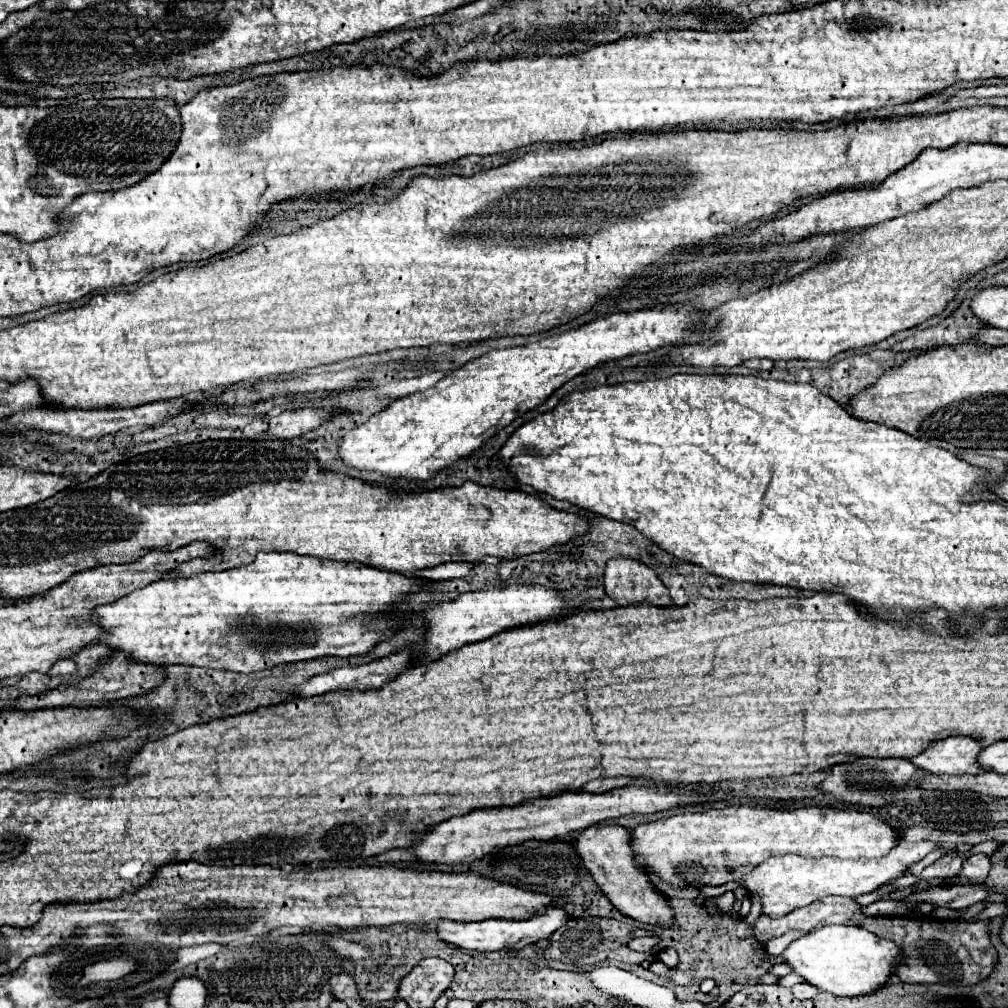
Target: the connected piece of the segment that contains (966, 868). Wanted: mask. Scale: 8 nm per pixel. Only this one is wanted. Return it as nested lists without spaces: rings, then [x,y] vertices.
[[[970,855],[960,869],[960,877],[970,883],[984,883],[988,871],[990,871],[990,859],[986,855]]]

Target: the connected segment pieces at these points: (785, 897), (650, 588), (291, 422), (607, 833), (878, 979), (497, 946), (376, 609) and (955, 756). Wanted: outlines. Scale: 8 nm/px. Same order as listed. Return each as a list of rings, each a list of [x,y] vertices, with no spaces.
[[[918,841],[918,843],[898,843],[892,851],[880,859],[838,859],[838,857],[822,857],[822,859],[806,859],[800,855],[782,855],[770,857],[760,863],[750,875],[740,879],[740,885],[748,889],[748,893],[758,893],[762,899],[762,913],[772,917],[782,917],[792,909],[810,905],[816,899],[838,895],[838,897],[860,897],[876,891],[880,885],[894,881],[914,863],[920,863],[930,851],[936,851],[938,843],[934,841]]]
[[[614,557],[606,563],[604,587],[606,595],[612,597],[618,605],[642,601],[658,603],[658,607],[672,605],[668,589],[656,571],[630,557]]]
[[[294,409],[284,411],[268,421],[268,435],[274,439],[294,439],[304,435],[306,431],[318,427],[328,419],[332,409]]]
[[[600,823],[600,825],[592,825],[580,831],[576,845],[586,869],[592,873],[594,881],[600,885],[600,889],[606,893],[606,897],[614,903],[614,907],[620,913],[648,925],[672,925],[674,915],[672,915],[672,909],[668,907],[668,901],[664,899],[664,895],[654,891],[646,873],[640,871],[640,867],[636,867],[628,839],[630,839],[628,829],[620,825]]]
[[[826,925],[794,939],[784,949],[782,957],[794,973],[806,979],[806,983],[832,995],[856,997],[876,991],[892,977],[892,967],[896,965],[896,959],[900,959],[900,951],[896,951],[892,941],[880,939],[862,927]]]
[[[560,905],[548,907],[548,911],[532,915],[528,919],[484,919],[476,923],[456,923],[456,921],[438,921],[438,933],[446,943],[454,943],[462,949],[474,951],[500,951],[500,949],[522,949],[524,945],[548,939],[558,927],[568,921],[568,911]]]
[[[260,553],[256,555],[256,561],[250,565],[242,565],[228,571],[216,571],[216,573],[198,573],[188,579],[162,579],[156,583],[150,583],[142,589],[136,589],[134,593],[92,609],[90,621],[100,627],[100,643],[106,643],[114,651],[128,653],[130,661],[136,663],[152,663],[152,665],[196,665],[196,667],[210,667],[210,669],[226,669],[236,673],[254,673],[262,669],[270,669],[272,665],[280,665],[286,661],[306,661],[306,659],[318,659],[324,655],[336,655],[336,657],[350,657],[350,655],[364,655],[368,653],[378,641],[384,641],[384,631],[392,627],[390,621],[376,619],[380,613],[388,611],[390,605],[400,603],[402,597],[410,591],[418,591],[420,583],[416,577],[404,577],[400,573],[380,571],[376,567],[368,567],[362,563],[340,563],[340,561],[318,561],[312,557],[300,557],[294,553]]]
[[[962,735],[948,737],[940,741],[932,741],[920,755],[910,761],[936,775],[976,775],[980,765],[976,763],[976,755],[982,751],[980,743],[974,739],[966,739]]]

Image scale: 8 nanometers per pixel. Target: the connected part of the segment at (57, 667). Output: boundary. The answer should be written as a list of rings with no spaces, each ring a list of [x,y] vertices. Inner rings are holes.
[[[60,659],[52,665],[52,669],[48,671],[48,677],[58,677],[58,675],[76,675],[78,665],[72,659]]]

